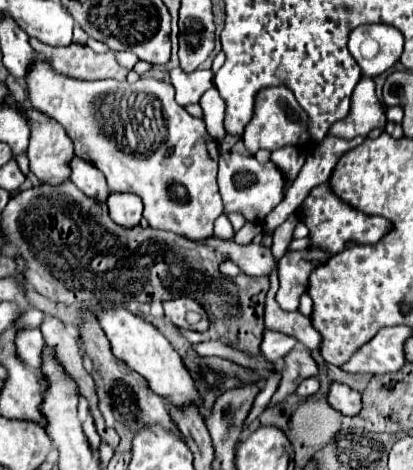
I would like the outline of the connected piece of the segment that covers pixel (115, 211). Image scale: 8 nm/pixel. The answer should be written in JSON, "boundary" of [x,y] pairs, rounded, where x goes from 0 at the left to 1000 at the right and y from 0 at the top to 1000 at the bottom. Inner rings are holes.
{"boundary":[[[269,409],[259,421],[264,438],[264,460],[274,472],[283,472],[298,485],[337,481],[341,451],[346,451],[346,430],[327,413],[293,413],[293,409]]]}

